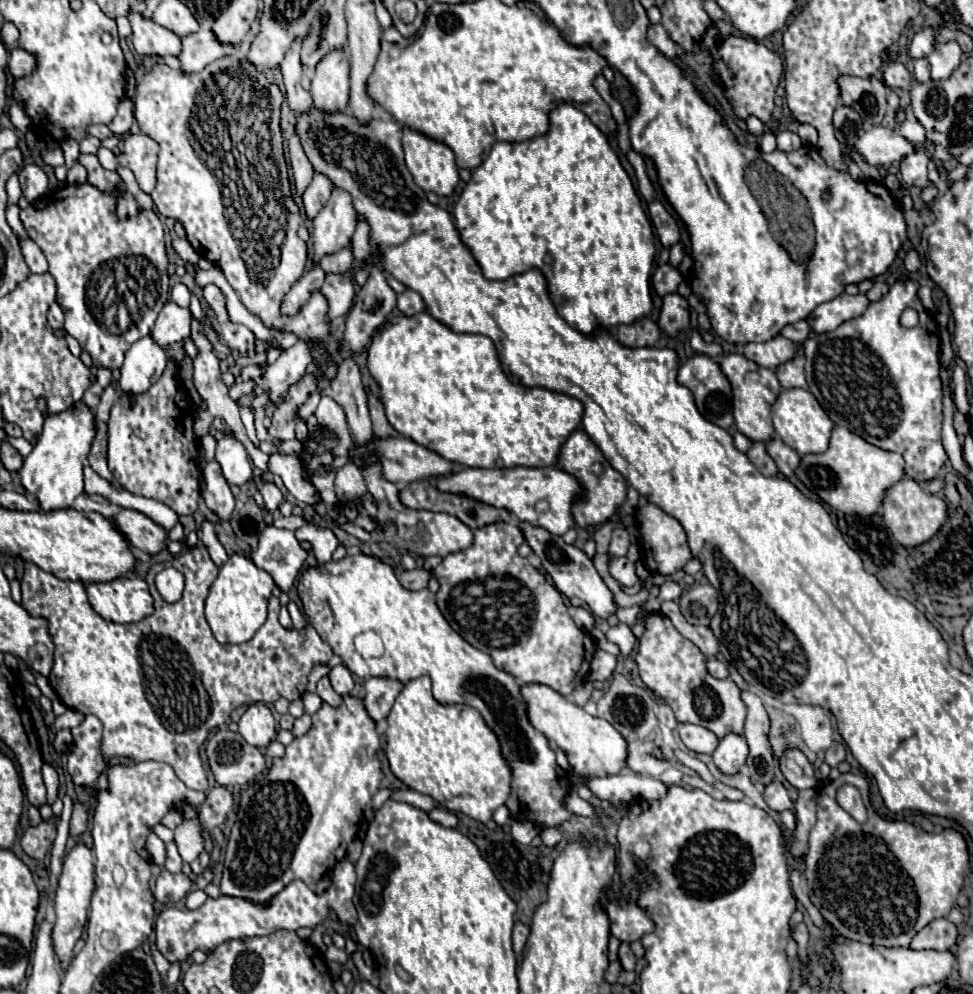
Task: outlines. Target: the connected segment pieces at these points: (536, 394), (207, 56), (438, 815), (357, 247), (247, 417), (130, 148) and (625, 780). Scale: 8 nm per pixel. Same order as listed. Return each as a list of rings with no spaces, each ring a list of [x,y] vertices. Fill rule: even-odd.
[[[426,310],[416,314],[416,316],[392,318],[372,336],[372,342],[370,342],[370,348],[368,348],[368,370],[370,370],[370,376],[374,378],[374,382],[380,388],[380,400],[384,404],[388,422],[402,436],[412,438],[416,444],[440,454],[444,460],[448,460],[452,464],[458,464],[458,466],[472,466],[472,468],[514,468],[514,466],[540,468],[540,466],[552,466],[552,464],[556,464],[556,456],[558,456],[560,446],[564,444],[568,434],[574,432],[574,428],[580,424],[582,412],[584,412],[584,406],[572,396],[550,392],[550,390],[544,390],[544,388],[526,388],[526,386],[510,382],[508,376],[500,368],[498,354],[496,354],[494,344],[492,344],[490,338],[480,336],[480,334],[454,334],[448,326],[434,320],[430,316],[430,312],[426,312]]]
[[[198,30],[182,38],[182,54],[178,56],[178,62],[184,72],[200,72],[216,58],[236,52],[246,54],[248,46],[250,42],[240,42],[240,46],[224,46],[222,42],[216,42],[216,34],[212,34],[212,30]]]
[[[444,808],[430,810],[428,816],[430,816],[434,822],[438,822],[438,824],[442,824],[442,826],[446,826],[446,828],[456,828],[456,826],[458,826],[458,818],[456,818],[452,812],[444,810]]]
[[[364,218],[358,220],[356,224],[356,232],[352,236],[352,252],[356,256],[356,260],[362,264],[362,268],[366,268],[366,258],[370,254],[370,226],[368,222],[364,222]]]
[[[240,407],[240,417],[246,428],[247,436],[253,444],[258,446],[258,438],[256,438],[253,411],[250,408]]]
[[[130,132],[124,136],[124,166],[128,166],[140,188],[152,192],[156,184],[156,154],[158,144],[144,132]]]
[[[622,770],[614,776],[604,776],[604,778],[588,778],[588,788],[594,792],[594,796],[598,796],[600,800],[610,800],[610,802],[636,802],[638,798],[642,800],[660,800],[664,798],[664,794],[668,794],[668,786],[662,784],[660,780],[652,778],[652,776],[638,776],[632,770]]]

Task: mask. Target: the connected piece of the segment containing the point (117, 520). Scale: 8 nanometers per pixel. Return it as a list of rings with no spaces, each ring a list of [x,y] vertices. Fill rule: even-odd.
[[[120,510],[116,516],[112,516],[114,526],[118,532],[128,540],[130,546],[144,550],[148,554],[156,554],[166,546],[166,532],[154,524],[148,516],[136,512],[136,510]]]

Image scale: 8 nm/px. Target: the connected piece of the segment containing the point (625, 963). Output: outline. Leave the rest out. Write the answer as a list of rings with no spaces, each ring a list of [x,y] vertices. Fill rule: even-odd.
[[[620,944],[620,954],[618,954],[618,958],[620,958],[620,964],[622,964],[624,970],[630,970],[630,972],[634,970],[636,958],[634,958],[634,954],[632,954],[632,950],[630,950],[628,944]]]

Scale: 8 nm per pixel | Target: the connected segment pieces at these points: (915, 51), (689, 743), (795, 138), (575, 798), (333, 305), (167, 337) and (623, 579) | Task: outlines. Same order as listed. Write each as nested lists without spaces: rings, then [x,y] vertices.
[[[926,28],[922,32],[918,32],[910,44],[910,56],[912,58],[922,58],[922,56],[928,56],[934,48],[934,30],[932,28]]]
[[[678,724],[678,732],[680,732],[680,738],[686,744],[686,748],[692,750],[692,752],[712,754],[712,750],[716,750],[718,738],[710,730],[702,728],[702,726],[696,726],[696,724]]]
[[[780,132],[776,136],[776,140],[778,140],[778,150],[780,152],[792,152],[792,150],[798,150],[802,146],[800,136],[794,134],[794,132]]]
[[[570,792],[570,794],[566,796],[566,806],[568,806],[574,814],[578,814],[578,816],[586,816],[586,818],[596,818],[596,816],[598,816],[598,812],[594,810],[594,806],[592,806],[590,802],[582,800],[576,792]]]
[[[328,274],[320,292],[326,296],[330,304],[330,312],[328,312],[330,318],[346,316],[356,294],[354,280],[350,274]]]
[[[168,302],[158,314],[158,320],[150,332],[152,340],[164,348],[184,338],[190,338],[190,320],[190,310]]]
[[[610,558],[608,560],[610,574],[614,580],[618,580],[622,586],[632,588],[638,582],[638,574],[636,574],[636,564],[630,562],[628,558]]]

